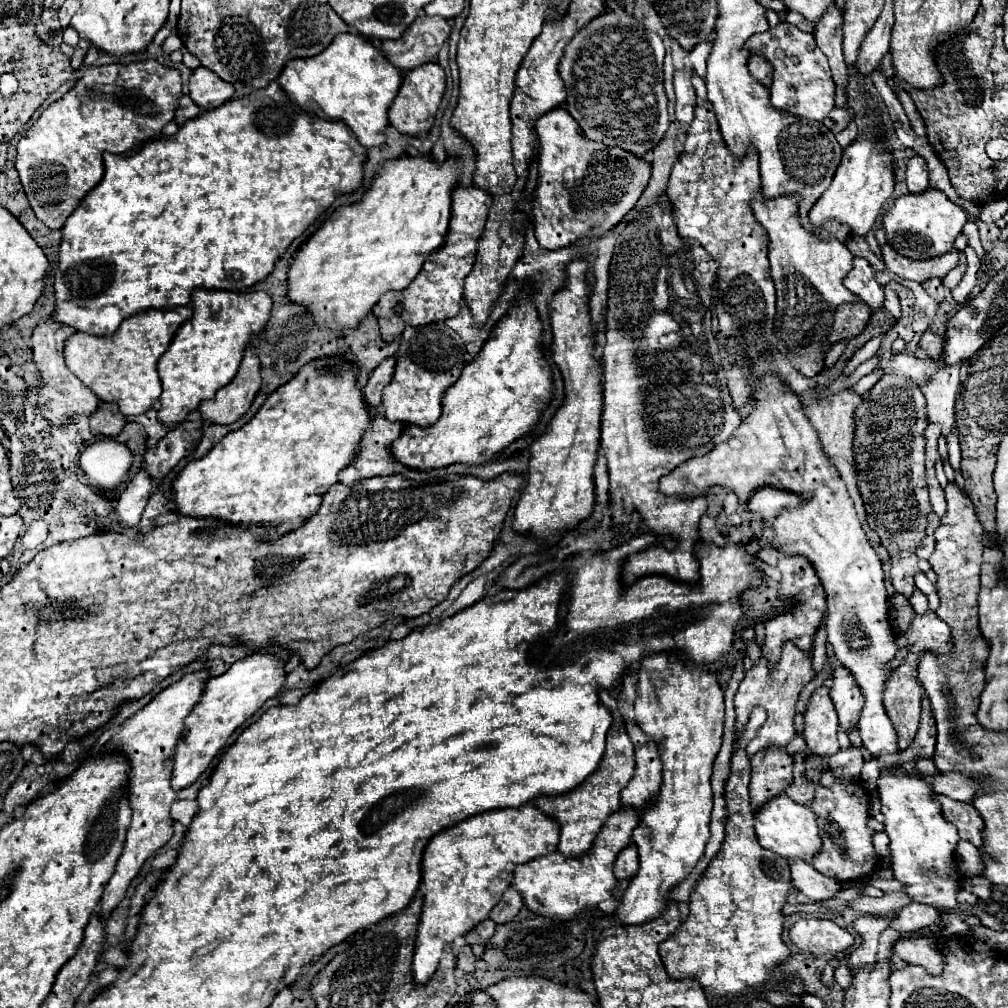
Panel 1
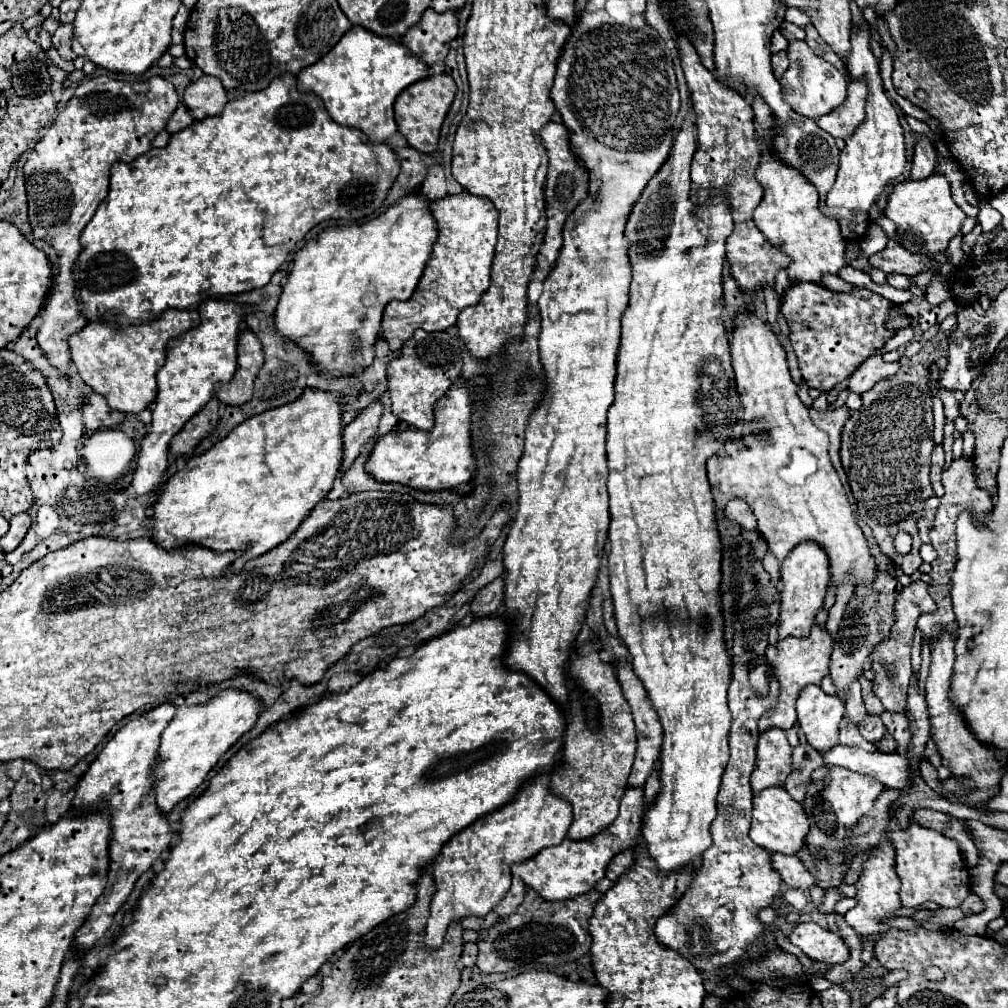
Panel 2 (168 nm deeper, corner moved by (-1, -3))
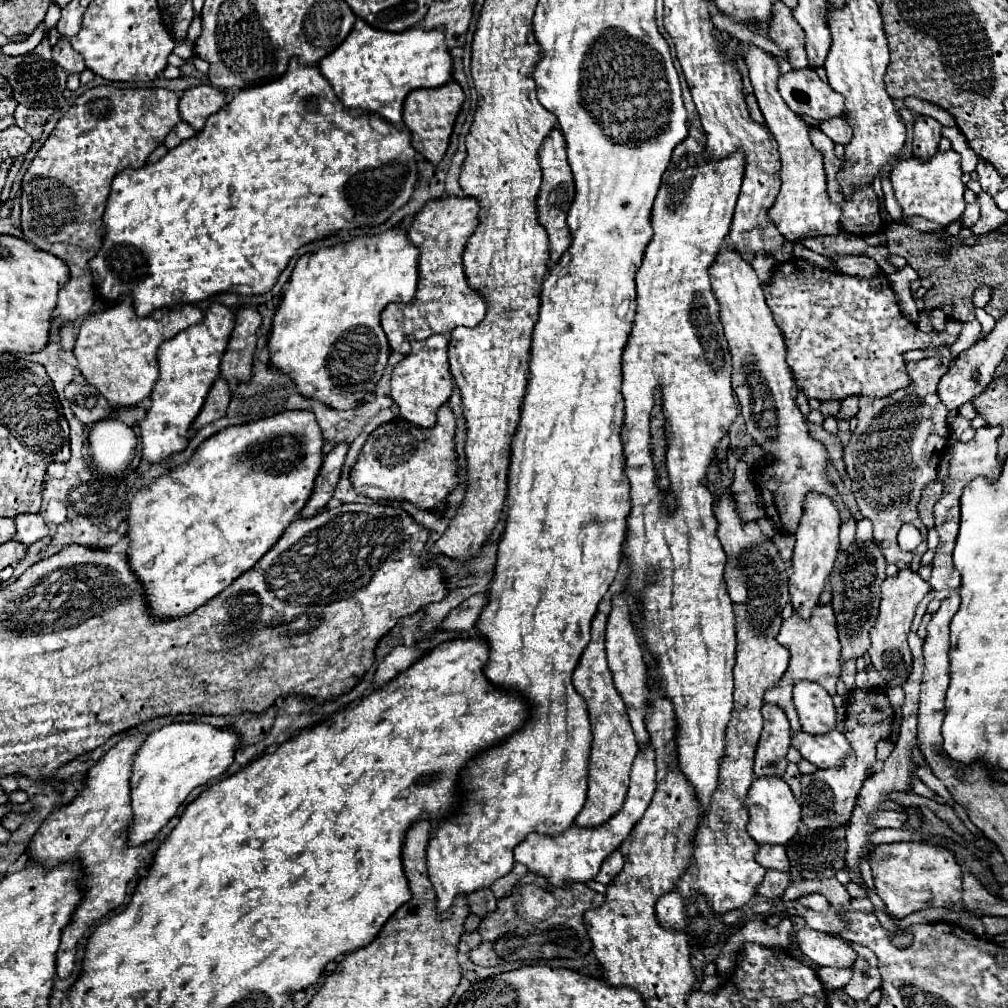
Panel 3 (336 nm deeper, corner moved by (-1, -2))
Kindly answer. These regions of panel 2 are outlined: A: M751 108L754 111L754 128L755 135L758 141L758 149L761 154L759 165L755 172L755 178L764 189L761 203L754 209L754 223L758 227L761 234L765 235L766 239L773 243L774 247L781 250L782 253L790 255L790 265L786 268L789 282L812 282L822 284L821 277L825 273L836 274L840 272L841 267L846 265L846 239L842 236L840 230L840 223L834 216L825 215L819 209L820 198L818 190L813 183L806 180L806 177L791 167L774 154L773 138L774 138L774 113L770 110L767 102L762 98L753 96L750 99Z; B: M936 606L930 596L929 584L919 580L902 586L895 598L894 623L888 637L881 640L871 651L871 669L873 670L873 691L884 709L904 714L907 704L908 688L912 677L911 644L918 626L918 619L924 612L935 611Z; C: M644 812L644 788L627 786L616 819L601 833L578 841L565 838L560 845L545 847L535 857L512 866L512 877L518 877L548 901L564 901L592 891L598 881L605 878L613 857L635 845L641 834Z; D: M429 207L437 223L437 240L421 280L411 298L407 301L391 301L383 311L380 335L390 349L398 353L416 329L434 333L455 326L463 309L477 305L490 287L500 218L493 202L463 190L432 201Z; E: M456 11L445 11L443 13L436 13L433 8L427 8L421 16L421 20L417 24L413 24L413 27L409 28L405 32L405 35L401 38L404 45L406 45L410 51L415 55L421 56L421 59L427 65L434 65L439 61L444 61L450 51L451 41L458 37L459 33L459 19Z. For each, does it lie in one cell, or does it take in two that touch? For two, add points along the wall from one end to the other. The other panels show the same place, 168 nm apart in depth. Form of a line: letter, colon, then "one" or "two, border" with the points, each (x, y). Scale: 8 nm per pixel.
A: one
B: one
C: one
D: one
E: one

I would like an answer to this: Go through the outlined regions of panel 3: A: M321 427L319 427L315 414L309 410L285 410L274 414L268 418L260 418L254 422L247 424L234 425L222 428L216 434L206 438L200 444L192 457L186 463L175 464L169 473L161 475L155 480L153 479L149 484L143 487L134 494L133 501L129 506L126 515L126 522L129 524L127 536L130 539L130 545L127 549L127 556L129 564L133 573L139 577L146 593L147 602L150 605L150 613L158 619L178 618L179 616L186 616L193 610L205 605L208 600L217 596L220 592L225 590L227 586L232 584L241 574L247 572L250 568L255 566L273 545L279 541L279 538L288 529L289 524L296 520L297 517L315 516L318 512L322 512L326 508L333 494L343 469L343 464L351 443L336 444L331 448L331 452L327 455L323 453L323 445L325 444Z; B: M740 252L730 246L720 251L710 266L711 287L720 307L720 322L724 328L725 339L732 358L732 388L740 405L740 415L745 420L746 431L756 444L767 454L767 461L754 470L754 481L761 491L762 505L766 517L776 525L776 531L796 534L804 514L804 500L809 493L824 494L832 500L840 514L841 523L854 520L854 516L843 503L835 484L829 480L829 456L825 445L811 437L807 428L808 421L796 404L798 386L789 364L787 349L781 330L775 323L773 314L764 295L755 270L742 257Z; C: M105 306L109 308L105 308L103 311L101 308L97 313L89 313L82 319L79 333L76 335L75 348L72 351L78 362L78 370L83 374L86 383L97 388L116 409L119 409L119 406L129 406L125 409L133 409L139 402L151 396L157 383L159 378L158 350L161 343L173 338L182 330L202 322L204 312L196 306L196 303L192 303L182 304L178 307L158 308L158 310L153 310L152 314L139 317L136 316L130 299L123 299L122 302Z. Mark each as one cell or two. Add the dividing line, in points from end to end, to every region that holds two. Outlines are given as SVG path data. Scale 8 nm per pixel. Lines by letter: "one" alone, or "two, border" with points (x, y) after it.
A: two, border (326, 455), (323, 458), (320, 471), (312, 489), (313, 492), (299, 512), (300, 516)
B: one
C: one

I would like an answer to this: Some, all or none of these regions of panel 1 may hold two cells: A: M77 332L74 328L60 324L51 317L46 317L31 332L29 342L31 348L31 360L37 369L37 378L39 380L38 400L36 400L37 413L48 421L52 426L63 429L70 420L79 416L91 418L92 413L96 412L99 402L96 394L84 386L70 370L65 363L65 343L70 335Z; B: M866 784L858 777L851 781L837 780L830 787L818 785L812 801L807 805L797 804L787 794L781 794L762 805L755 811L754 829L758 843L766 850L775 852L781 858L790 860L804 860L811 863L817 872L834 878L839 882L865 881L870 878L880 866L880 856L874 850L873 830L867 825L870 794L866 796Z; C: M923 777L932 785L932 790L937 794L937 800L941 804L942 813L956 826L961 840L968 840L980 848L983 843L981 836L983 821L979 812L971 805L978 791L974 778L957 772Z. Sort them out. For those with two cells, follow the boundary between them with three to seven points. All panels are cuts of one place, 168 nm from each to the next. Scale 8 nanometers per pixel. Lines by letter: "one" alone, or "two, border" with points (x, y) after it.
A: one
B: two, border (807, 805), (815, 815), (822, 842), (820, 850), (810, 860), (811, 862)
C: two, border (937, 795), (943, 794), (960, 802), (970, 803)

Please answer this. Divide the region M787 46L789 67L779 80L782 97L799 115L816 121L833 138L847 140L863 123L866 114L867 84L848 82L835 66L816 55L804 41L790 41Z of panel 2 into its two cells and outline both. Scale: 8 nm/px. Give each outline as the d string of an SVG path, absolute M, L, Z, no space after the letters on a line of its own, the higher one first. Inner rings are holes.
M790 41L787 46L789 67L779 80L782 97L791 109L799 115L817 122L823 115L831 114L845 102L848 94L848 81L835 66L816 55L804 41Z
M864 81L848 82L845 102L831 114L817 119L817 125L833 138L847 140L865 120L867 93L867 84Z

